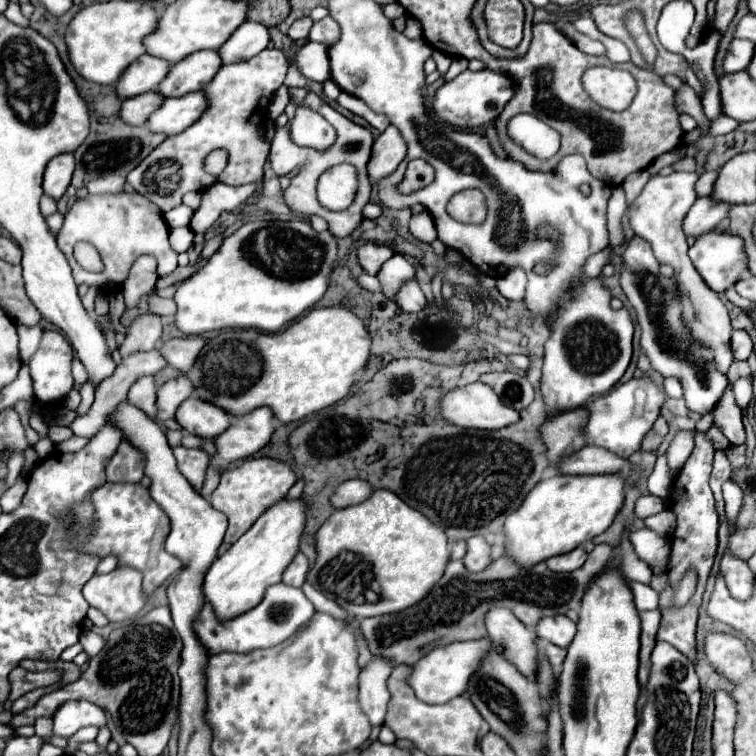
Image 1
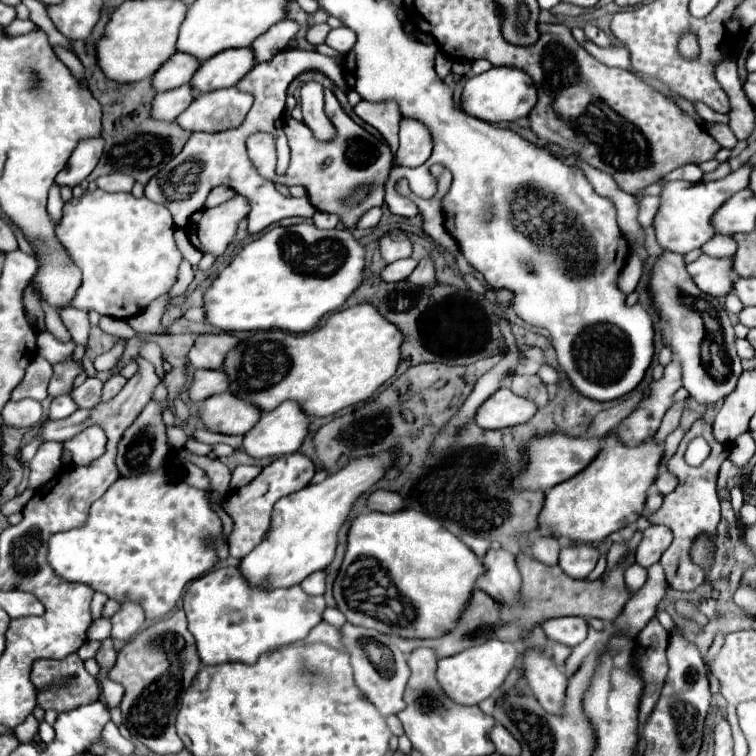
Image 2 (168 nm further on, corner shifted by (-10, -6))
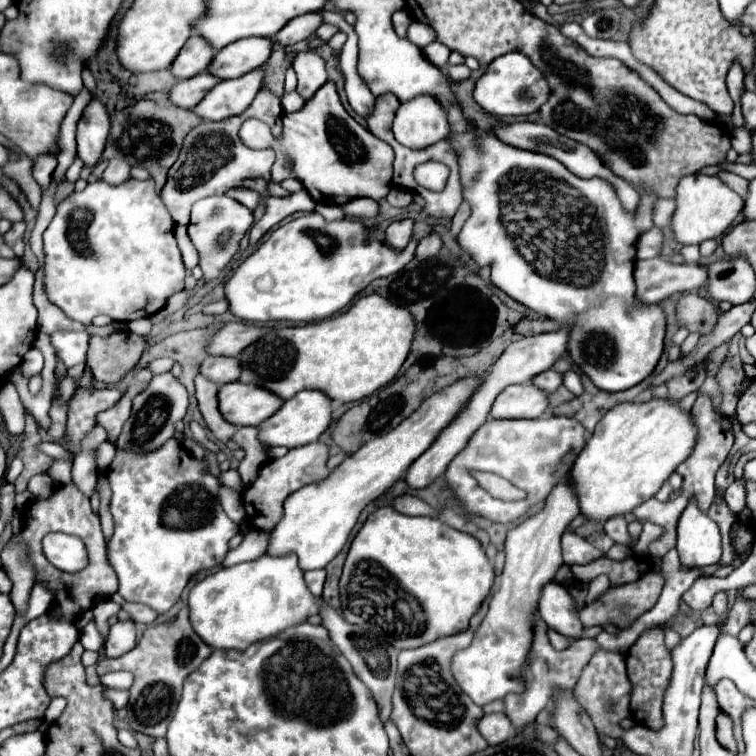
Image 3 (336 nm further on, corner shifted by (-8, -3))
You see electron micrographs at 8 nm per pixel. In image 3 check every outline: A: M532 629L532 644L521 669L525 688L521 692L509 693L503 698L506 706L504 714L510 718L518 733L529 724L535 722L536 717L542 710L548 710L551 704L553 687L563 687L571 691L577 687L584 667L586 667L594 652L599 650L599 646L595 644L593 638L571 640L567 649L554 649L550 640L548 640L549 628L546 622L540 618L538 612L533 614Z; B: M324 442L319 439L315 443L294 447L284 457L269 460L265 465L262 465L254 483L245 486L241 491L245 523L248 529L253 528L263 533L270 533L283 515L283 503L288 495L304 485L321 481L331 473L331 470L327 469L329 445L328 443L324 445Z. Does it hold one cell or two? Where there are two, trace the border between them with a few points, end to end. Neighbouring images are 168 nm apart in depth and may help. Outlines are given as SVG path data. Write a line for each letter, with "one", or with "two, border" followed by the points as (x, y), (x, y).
A: one
B: one

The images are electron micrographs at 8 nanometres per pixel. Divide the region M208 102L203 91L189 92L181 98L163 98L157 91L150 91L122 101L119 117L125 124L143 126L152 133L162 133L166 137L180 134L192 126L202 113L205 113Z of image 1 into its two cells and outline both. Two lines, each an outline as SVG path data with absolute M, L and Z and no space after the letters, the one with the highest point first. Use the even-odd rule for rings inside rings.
M157 91L145 92L141 96L123 100L118 115L125 124L145 127L149 116L161 106L163 100Z
M203 91L189 92L181 98L165 98L149 116L145 127L152 133L175 136L192 126L205 113L207 104Z

